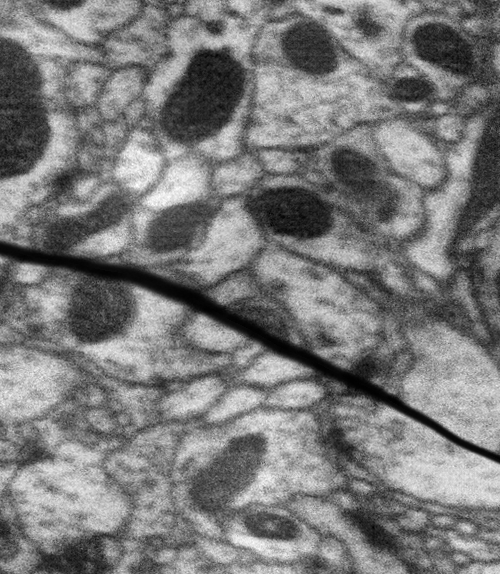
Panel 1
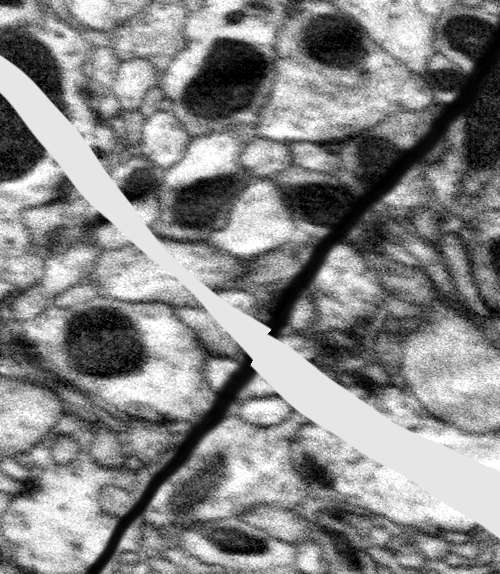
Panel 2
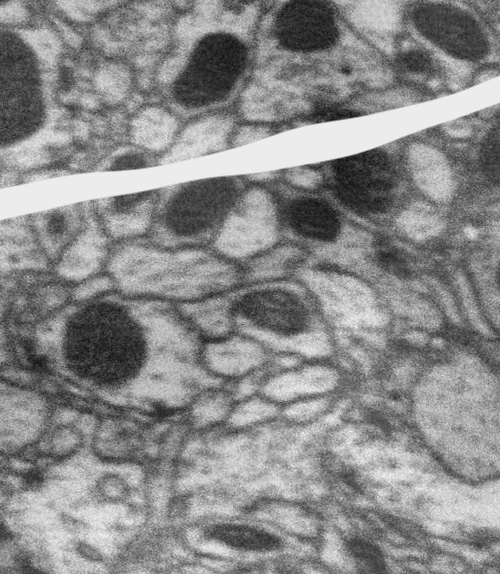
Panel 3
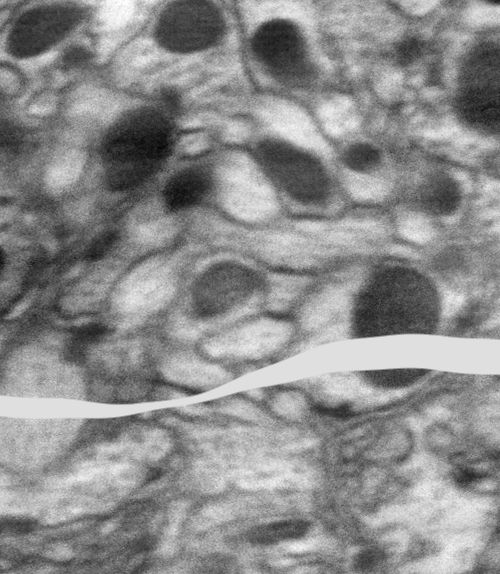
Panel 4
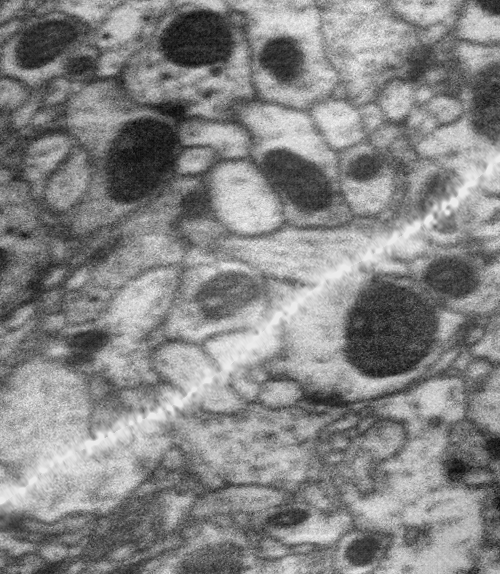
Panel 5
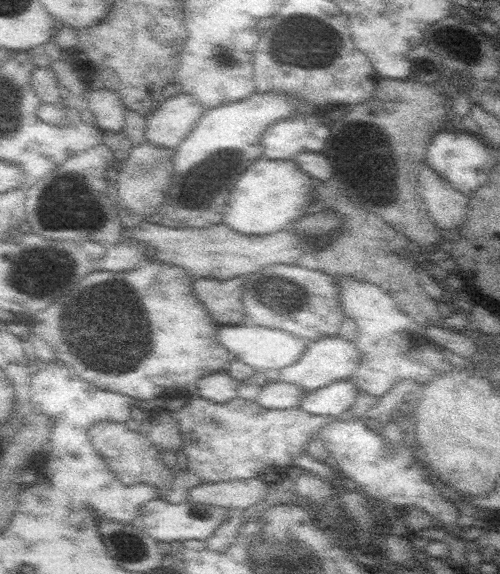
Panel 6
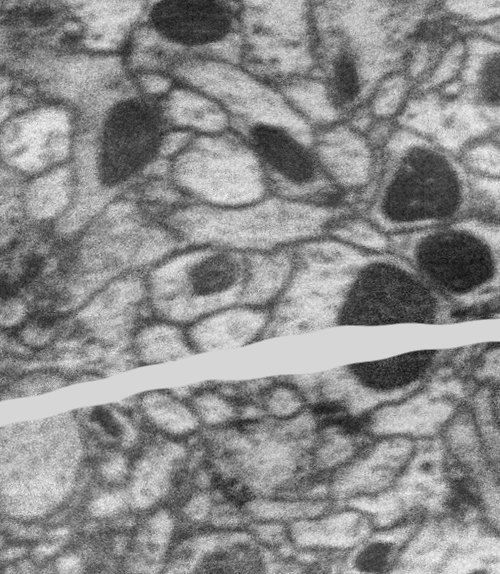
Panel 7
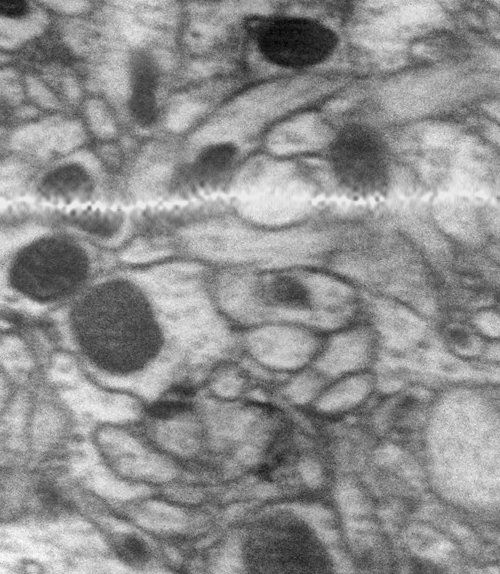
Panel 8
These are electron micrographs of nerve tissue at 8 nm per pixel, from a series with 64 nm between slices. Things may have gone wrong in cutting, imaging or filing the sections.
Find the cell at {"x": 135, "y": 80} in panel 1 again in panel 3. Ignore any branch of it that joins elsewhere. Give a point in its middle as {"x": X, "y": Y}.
{"x": 114, "y": 80}

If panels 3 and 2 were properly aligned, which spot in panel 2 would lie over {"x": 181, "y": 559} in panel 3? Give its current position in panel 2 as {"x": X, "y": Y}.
{"x": 150, "y": 552}

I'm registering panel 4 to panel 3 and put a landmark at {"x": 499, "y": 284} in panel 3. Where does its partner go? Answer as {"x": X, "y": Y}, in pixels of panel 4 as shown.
{"x": 1, "y": 270}

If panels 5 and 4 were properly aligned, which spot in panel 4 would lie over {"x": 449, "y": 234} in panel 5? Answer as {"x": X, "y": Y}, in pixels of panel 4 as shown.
{"x": 454, "y": 216}

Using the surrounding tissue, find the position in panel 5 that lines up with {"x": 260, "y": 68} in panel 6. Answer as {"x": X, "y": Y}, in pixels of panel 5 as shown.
{"x": 244, "y": 65}

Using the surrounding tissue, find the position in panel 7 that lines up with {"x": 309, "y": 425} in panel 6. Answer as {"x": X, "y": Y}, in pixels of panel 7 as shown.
{"x": 194, "y": 446}

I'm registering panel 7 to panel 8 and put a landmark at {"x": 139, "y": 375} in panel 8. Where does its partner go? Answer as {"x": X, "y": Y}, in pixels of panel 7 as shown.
{"x": 369, "y": 390}

